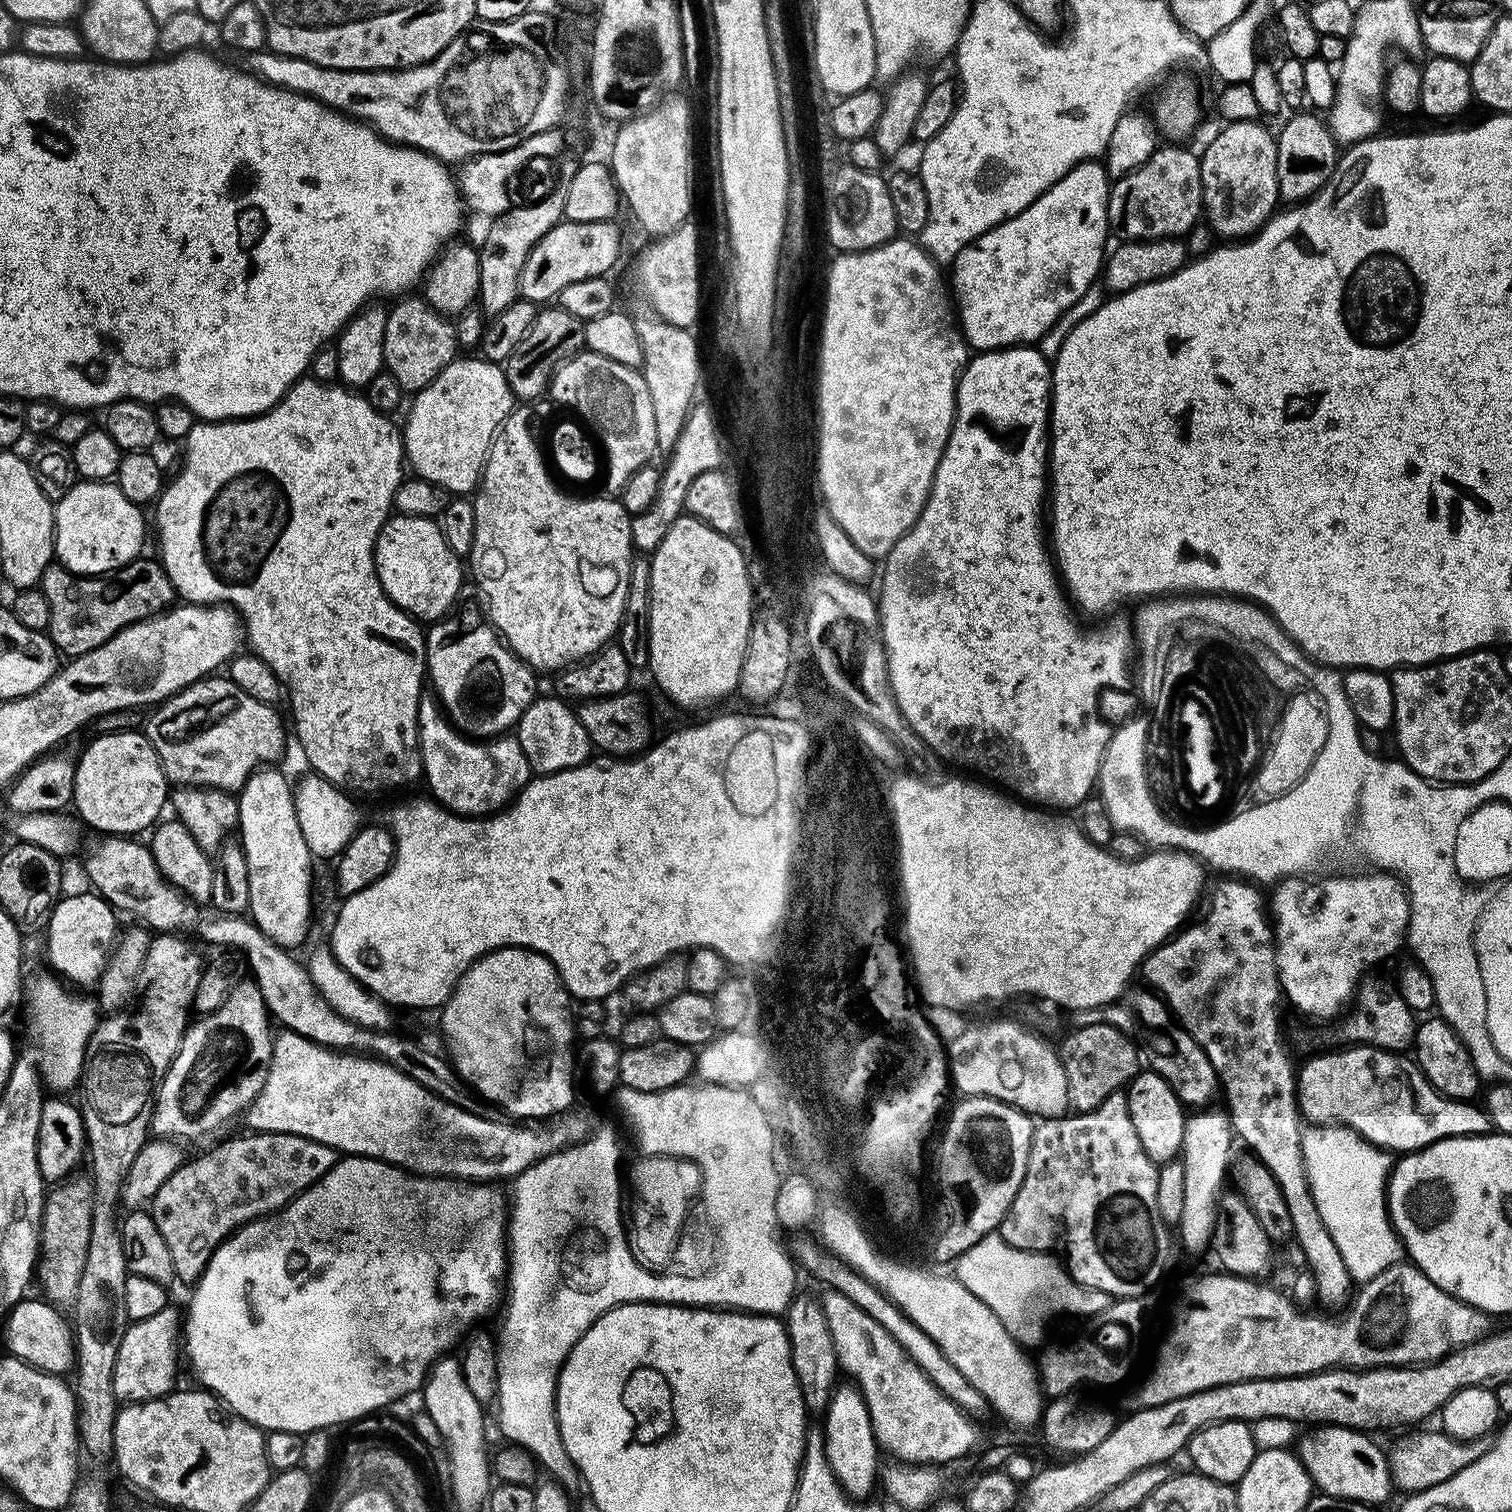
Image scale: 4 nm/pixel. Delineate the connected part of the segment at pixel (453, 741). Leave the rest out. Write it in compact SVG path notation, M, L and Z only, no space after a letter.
M435 695L420 697L418 738L420 760L424 763L422 776L425 781L428 779L428 788L433 792L435 803L458 816L483 818L493 815L515 800L533 779L530 762L515 735L504 734L487 742L469 738L452 727Z

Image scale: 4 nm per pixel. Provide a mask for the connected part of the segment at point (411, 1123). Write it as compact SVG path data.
M289 1030L281 1033L281 1036L279 1033L275 1037L272 1045L272 1060L268 1063L268 1073L262 1090L246 1113L248 1124L252 1127L249 1129L253 1133L281 1132L310 1138L314 1142L322 1142L336 1149L337 1153L369 1156L371 1160L380 1160L383 1164L403 1168L413 1176L455 1178L460 1182L488 1184L496 1182L492 1180L511 1181L538 1161L550 1158L555 1152L563 1152L566 1148L584 1143L594 1132L591 1114L576 1112L577 1110L560 1113L540 1126L545 1126L544 1128L487 1120L475 1111L468 1111L441 1100L414 1078L381 1059L335 1051Z

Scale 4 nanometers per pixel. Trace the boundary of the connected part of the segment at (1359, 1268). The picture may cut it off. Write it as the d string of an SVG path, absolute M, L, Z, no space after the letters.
M1312 1126L1309 1129L1304 1132L1304 1165L1318 1214L1327 1217L1332 1199L1340 1192L1336 1196L1334 1246L1338 1246L1353 1281L1372 1280L1390 1265L1401 1263L1405 1255L1400 1236L1392 1227L1386 1199L1393 1157L1385 1149L1363 1140L1352 1128Z

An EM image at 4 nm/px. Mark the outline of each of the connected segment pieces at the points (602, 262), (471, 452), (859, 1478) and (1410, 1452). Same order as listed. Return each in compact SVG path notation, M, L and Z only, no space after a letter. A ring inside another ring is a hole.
M565 219L555 224L530 250L526 266L520 275L520 296L540 306L559 297L562 289L570 282L582 282L595 276L607 277L608 271L620 256L620 244L616 241L616 228L612 220L576 222Z
M451 360L422 391L411 397L408 421L402 424L404 454L417 477L436 484L449 494L475 493L492 439L514 407L514 397L499 363L476 360Z
M840 1382L832 1393L828 1409L822 1414L824 1428L824 1456L828 1460L840 1489L850 1498L868 1498L876 1484L876 1459L882 1449L876 1442L874 1426L870 1422L870 1410L862 1398L860 1389L851 1382Z
M1443 1430L1437 1432L1416 1432L1405 1444L1396 1444L1390 1448L1390 1467L1392 1483L1404 1494L1415 1494L1430 1490L1430 1486L1438 1486L1438 1482L1446 1482L1446 1478L1454 1478L1458 1470L1470 1466L1470 1462L1478 1462L1482 1454L1492 1448L1491 1435L1479 1436L1473 1440L1456 1440Z

